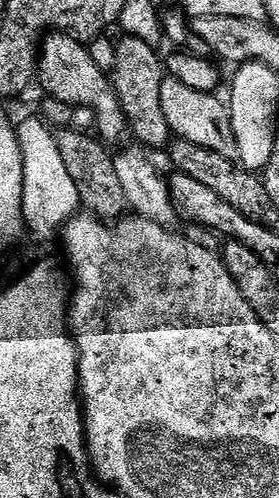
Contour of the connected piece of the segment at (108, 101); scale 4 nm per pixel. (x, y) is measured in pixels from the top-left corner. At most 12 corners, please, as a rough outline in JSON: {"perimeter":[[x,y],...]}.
{"perimeter":[[69,33],[47,34],[38,83],[47,96],[91,108],[103,142],[127,136],[105,70]]}

